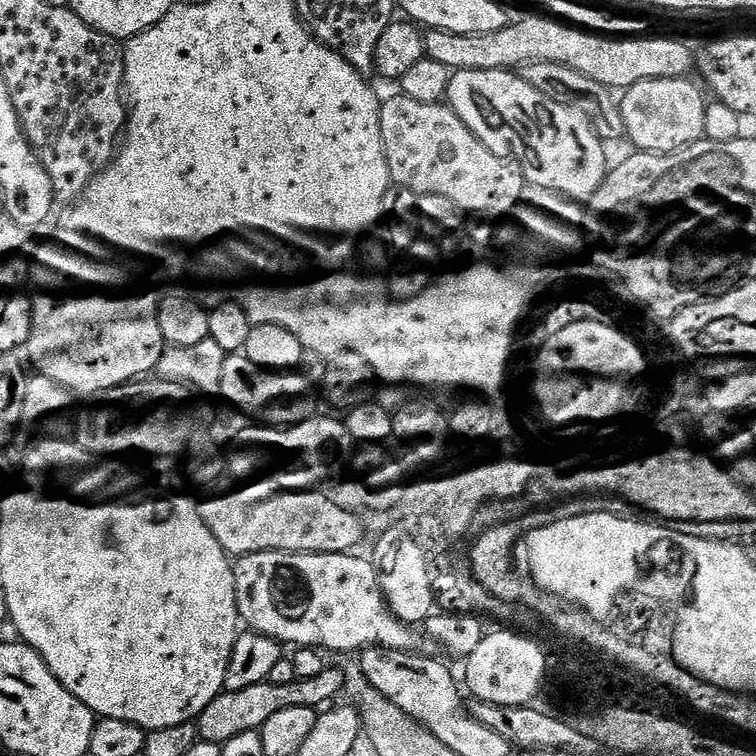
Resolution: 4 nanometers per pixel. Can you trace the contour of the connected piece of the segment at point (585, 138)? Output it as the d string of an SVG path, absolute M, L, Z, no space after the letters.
M462 70L453 72L446 97L448 107L462 118L462 122L494 154L507 160L516 160L524 171L525 181L536 188L559 192L577 202L587 202L600 189L610 171L608 156L604 153L601 133L579 108L554 102L546 94L538 94L530 82L512 70Z

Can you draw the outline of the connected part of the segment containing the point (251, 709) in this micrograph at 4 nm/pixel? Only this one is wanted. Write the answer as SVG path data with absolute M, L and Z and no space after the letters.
M328 666L318 678L300 680L290 686L278 686L277 684L262 683L254 686L246 686L241 692L223 691L219 696L202 710L198 718L198 736L201 740L209 740L215 744L225 744L232 738L238 738L240 734L254 732L260 729L266 722L266 718L278 714L278 710L286 710L288 706L306 706L307 708L319 709L321 706L328 706L332 700L344 691L344 679L339 667Z

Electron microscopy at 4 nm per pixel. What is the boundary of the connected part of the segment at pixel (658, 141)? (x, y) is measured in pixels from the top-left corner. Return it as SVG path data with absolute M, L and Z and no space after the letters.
M681 78L638 82L619 97L624 123L623 135L628 136L635 151L666 154L704 139L708 104L704 100L705 93L700 93L690 81L691 79Z

